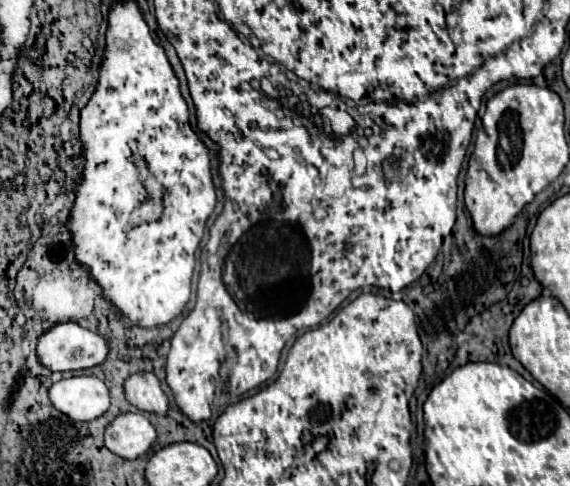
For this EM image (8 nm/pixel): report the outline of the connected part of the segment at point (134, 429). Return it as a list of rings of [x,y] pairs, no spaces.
[[[140,412],[118,414],[104,432],[106,448],[116,456],[128,460],[142,456],[154,440],[156,430]]]

